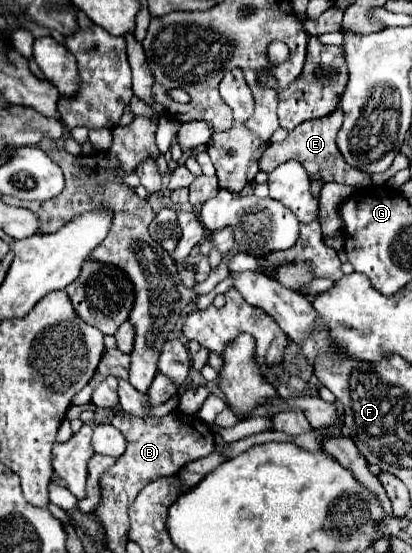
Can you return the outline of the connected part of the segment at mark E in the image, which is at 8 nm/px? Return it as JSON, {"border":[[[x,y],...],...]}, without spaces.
{"border":[[[338,108],[336,112],[332,112],[330,116],[324,116],[324,118],[318,118],[318,120],[308,120],[308,122],[302,122],[298,124],[292,132],[288,132],[286,140],[284,142],[278,142],[278,144],[270,144],[262,156],[262,160],[258,162],[260,164],[260,170],[262,172],[272,172],[276,166],[284,164],[286,160],[296,160],[300,162],[308,176],[312,180],[320,180],[320,182],[340,182],[340,184],[348,184],[348,186],[356,186],[356,188],[366,188],[370,186],[370,174],[364,174],[356,168],[352,168],[350,164],[346,164],[346,160],[342,158],[340,150],[336,148],[336,134],[342,126],[342,110]]]}

